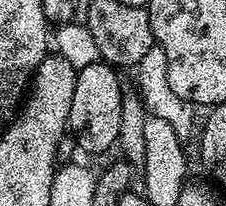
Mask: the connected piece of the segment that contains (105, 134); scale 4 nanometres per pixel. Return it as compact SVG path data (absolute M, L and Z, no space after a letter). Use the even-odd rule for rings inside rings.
M99 59L77 70L76 91L72 91L72 107L68 122L69 132L74 133L74 141L86 153L106 153L119 144L121 135L121 109L124 98L122 83L118 79L119 70Z

